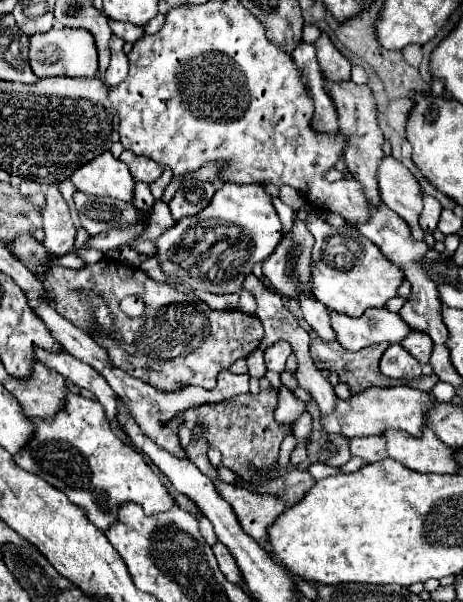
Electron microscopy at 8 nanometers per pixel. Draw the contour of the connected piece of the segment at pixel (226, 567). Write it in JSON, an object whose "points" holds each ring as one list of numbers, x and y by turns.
{"points":[[216,541,216,543,212,545,212,551,214,551,214,555,216,555,216,559,218,559,218,565,220,565,220,571,226,575,226,579,228,579,230,583,238,583,238,579,240,579,240,569,238,569,238,565,236,565,232,553,228,551,228,547,226,547,224,543]]}

